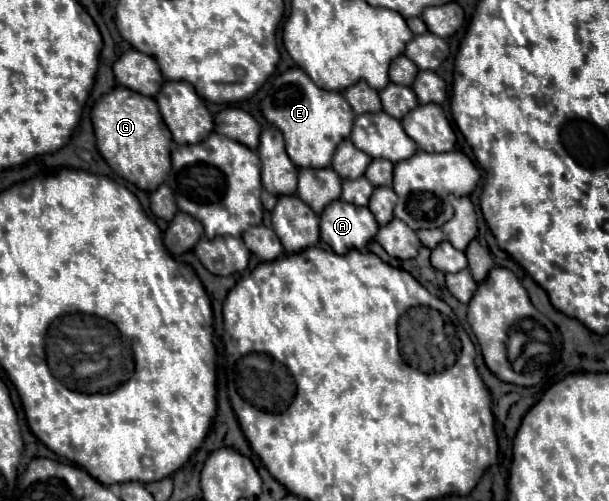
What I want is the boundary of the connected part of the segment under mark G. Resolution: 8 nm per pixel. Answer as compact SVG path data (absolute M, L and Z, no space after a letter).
M116 86L112 92L100 98L90 116L96 134L96 146L108 166L128 182L136 184L140 190L154 192L172 168L172 134L160 116L156 100L124 86Z

